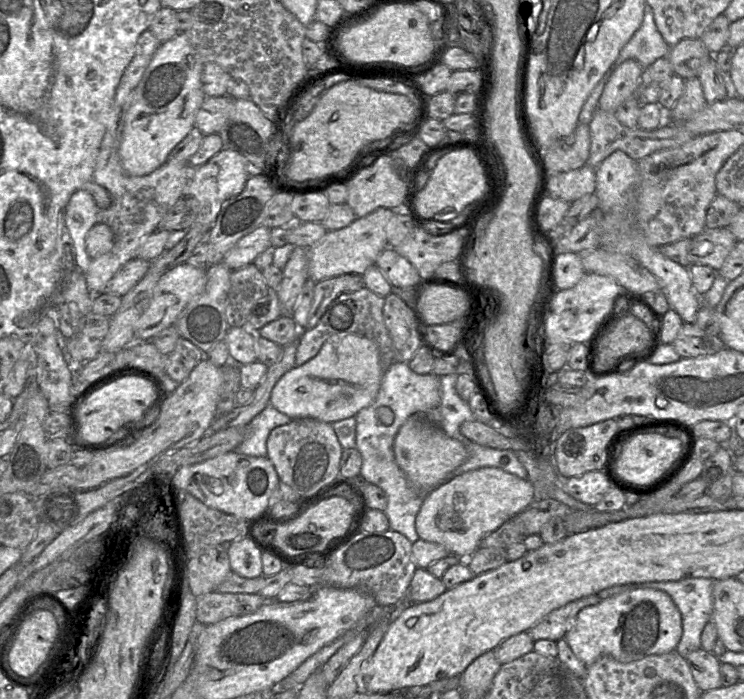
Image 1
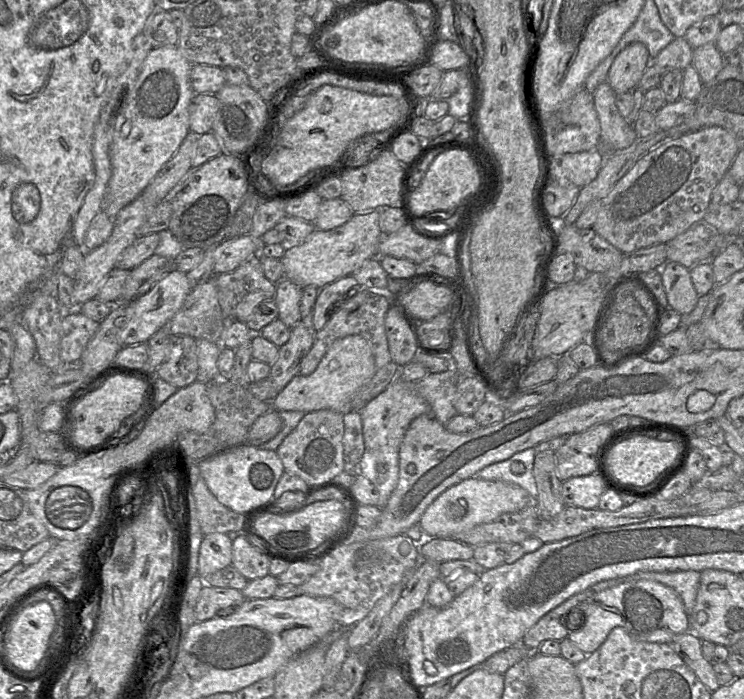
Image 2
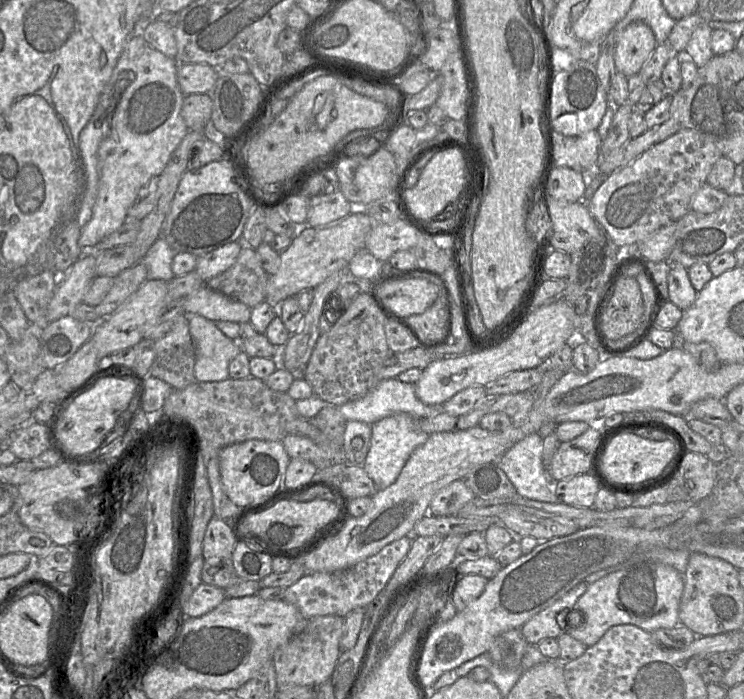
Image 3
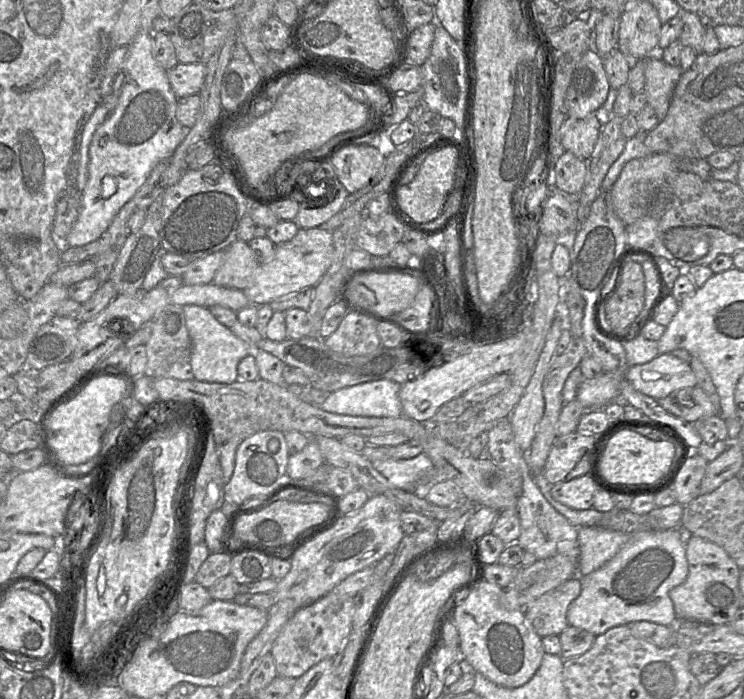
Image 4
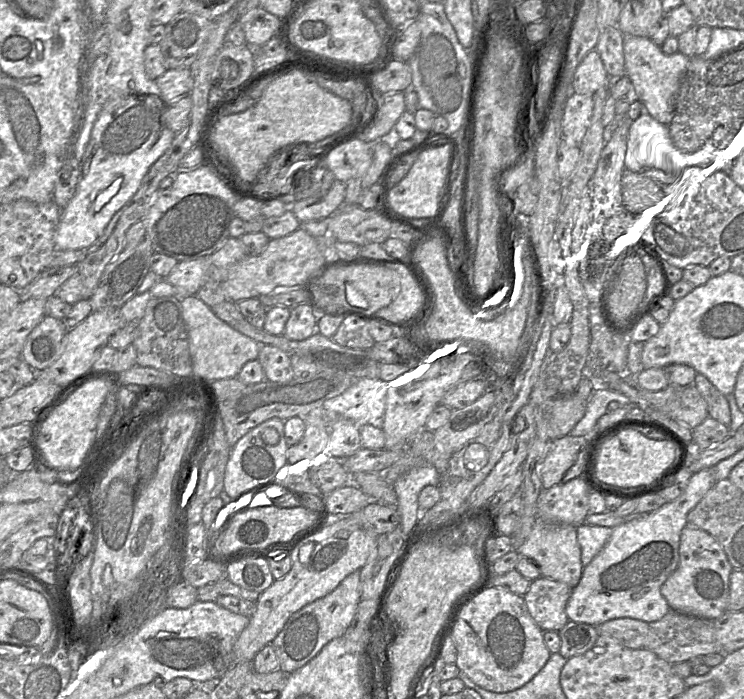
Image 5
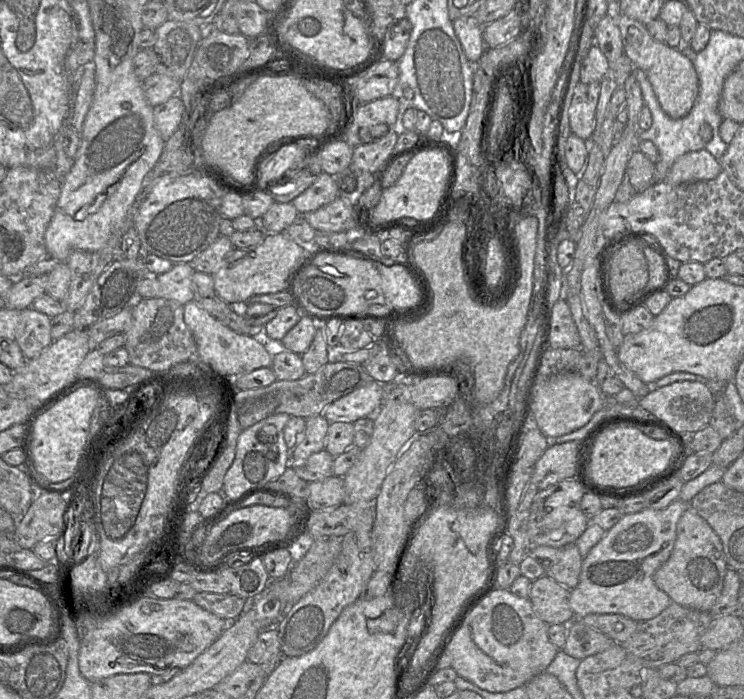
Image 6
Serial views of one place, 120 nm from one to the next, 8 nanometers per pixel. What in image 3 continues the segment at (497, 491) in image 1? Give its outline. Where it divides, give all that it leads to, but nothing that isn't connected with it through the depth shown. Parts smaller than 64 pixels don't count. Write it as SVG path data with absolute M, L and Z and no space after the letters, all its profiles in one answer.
M459 479L441 488L431 499L429 513L438 516L456 516L475 494L464 480Z

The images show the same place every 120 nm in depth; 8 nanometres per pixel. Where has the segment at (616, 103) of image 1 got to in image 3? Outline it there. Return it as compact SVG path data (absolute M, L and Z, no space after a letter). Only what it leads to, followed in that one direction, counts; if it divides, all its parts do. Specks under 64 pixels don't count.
M642 21L629 24L621 32L614 49L617 72L627 78L636 75L658 43L652 29Z

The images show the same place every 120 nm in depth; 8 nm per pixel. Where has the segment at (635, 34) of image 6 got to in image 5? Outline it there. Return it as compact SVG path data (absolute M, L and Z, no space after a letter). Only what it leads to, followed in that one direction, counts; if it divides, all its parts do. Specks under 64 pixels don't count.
M624 36L624 58L626 75L634 85L638 100L646 106L649 114L653 118L661 124L669 126L674 116L675 98L680 88L681 80L687 72L691 58L682 54L680 51L668 55L651 38L641 36Z

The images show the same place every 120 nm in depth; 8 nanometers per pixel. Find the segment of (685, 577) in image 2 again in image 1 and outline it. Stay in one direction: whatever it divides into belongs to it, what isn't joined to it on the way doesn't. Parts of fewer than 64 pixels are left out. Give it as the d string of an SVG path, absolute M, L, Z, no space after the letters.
M684 578L676 581L644 582L635 584L616 585L603 589L597 593L600 599L606 599L620 593L636 589L657 589L667 593L679 609L682 619L682 635L675 650L684 659L687 655L701 648L701 633L705 625L711 620L713 613L713 585L709 578Z

